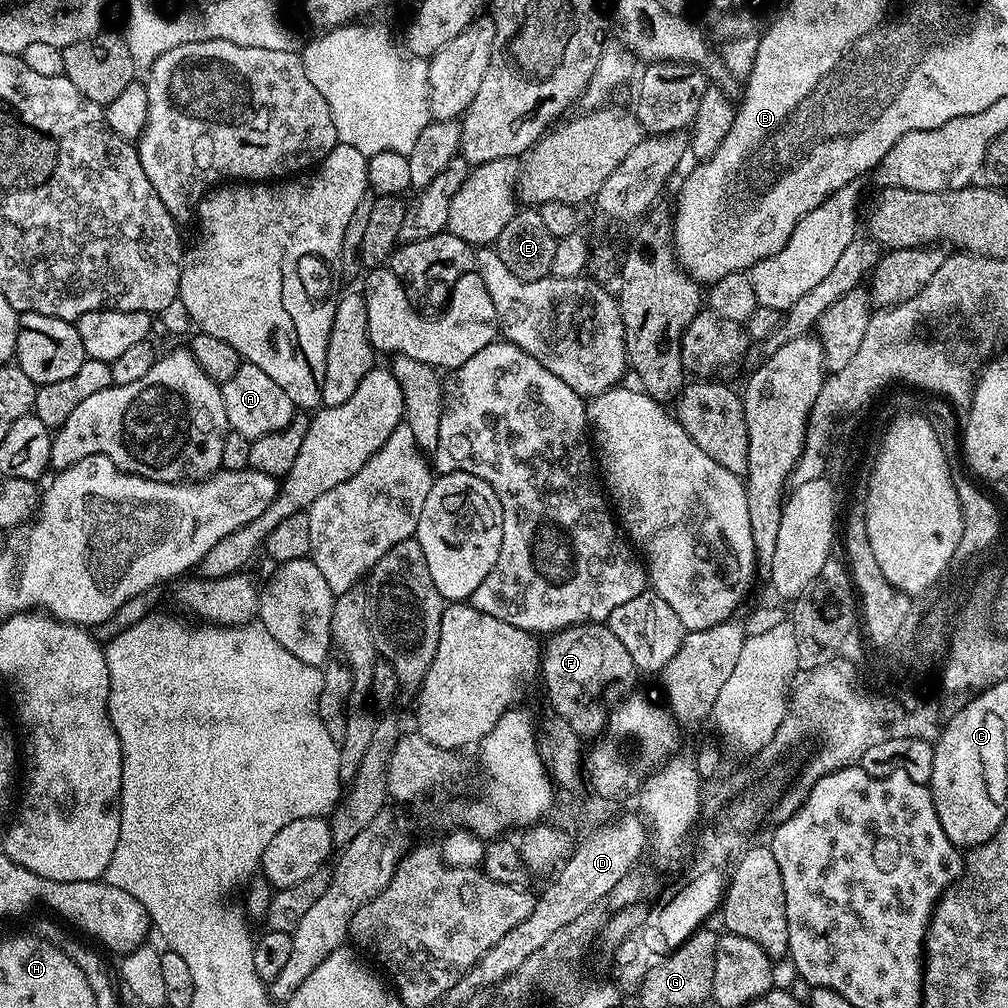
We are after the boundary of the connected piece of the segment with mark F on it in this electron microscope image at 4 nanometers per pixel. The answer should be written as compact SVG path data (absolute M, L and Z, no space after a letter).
M597 622L575 624L563 631L551 633L542 644L539 675L542 680L544 676L544 692L548 695L549 702L552 703L551 711L555 715L561 716L576 732L587 734L588 731L592 731L592 734L596 734L603 729L606 723L604 700L610 699L611 696L619 697L620 688L635 689L632 687L636 684L638 670L634 666L634 658L630 658L626 646L622 646L622 642L618 642L614 630L610 630L607 623Z

